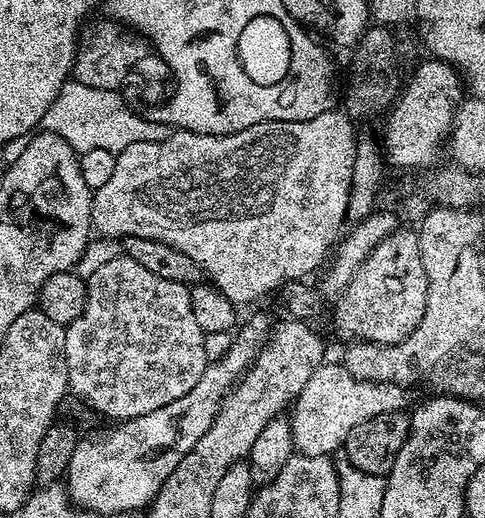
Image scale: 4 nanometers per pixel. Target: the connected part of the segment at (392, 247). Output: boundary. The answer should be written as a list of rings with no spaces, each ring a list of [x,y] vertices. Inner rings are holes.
[[[397,230],[389,234],[365,258],[365,262],[353,274],[349,286],[334,301],[335,324],[343,336],[352,341],[368,340],[374,344],[396,344],[421,322],[427,305],[427,271],[421,262],[421,246],[418,231]]]

